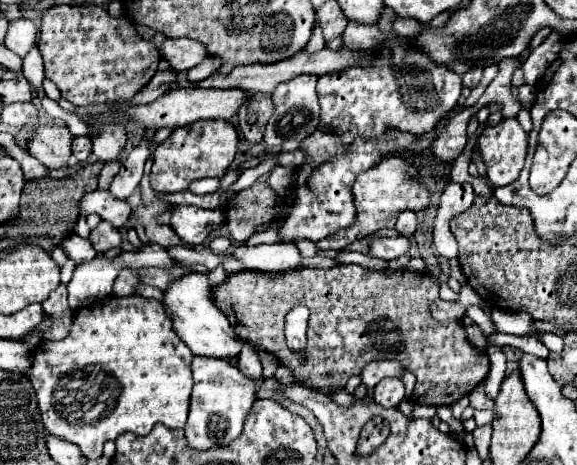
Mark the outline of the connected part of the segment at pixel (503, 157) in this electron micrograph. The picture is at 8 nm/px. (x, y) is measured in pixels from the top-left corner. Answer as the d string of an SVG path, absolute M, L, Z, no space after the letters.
M504 118L498 126L486 128L480 136L480 152L492 186L514 182L524 166L528 134L516 118Z

